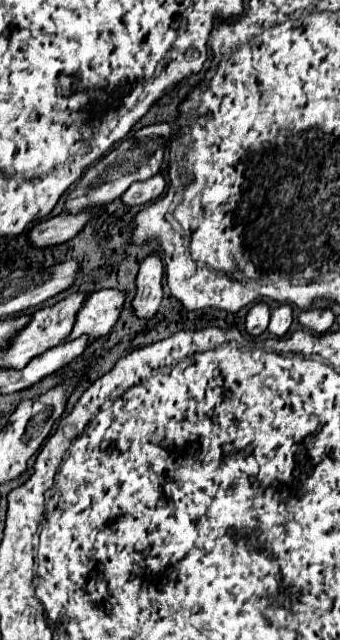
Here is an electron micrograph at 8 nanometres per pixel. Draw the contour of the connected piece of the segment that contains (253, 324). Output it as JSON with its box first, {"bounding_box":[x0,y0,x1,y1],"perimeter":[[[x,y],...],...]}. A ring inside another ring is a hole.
{"bounding_box":[246,301,270,335],"perimeter":[[[264,301],[254,303],[252,309],[246,313],[246,331],[250,335],[264,333],[268,327],[268,319],[270,319],[270,307]]]}

